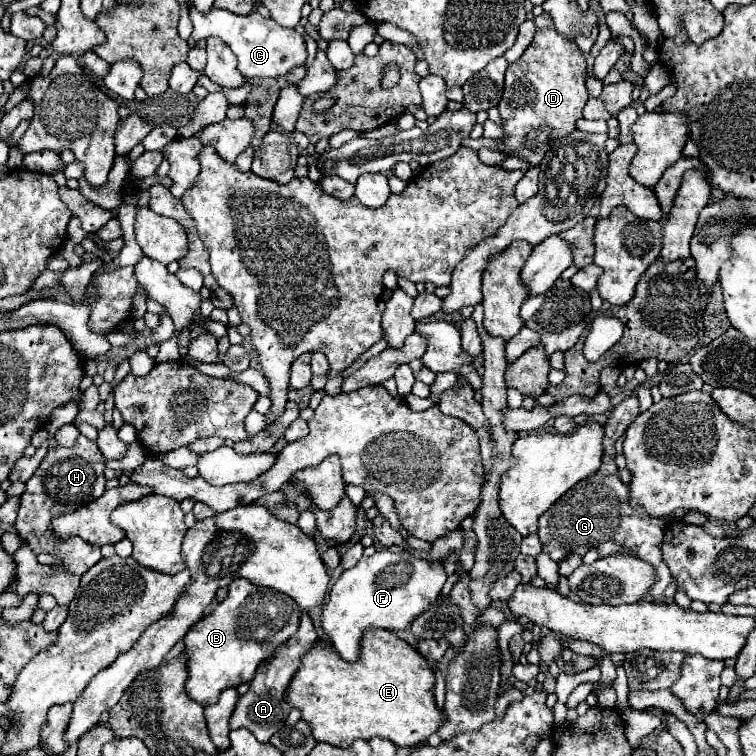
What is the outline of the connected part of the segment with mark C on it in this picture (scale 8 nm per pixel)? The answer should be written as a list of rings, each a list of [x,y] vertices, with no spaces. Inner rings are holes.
[[[190,7],[190,19],[194,25],[192,39],[198,41],[212,35],[224,39],[224,43],[238,57],[238,71],[244,77],[282,77],[292,67],[302,67],[308,59],[304,39],[298,31],[278,25],[274,19],[264,19],[258,11],[242,17],[224,9],[212,9],[208,15],[202,15],[200,11]]]

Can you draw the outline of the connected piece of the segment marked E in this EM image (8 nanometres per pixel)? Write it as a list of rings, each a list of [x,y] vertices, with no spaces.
[[[370,627],[362,635],[360,659],[354,663],[344,661],[330,643],[316,641],[314,647],[300,659],[300,667],[286,689],[286,701],[290,707],[302,713],[302,719],[312,727],[316,741],[324,741],[336,747],[348,747],[360,737],[370,739],[378,735],[390,739],[398,747],[410,747],[424,743],[442,725],[442,711],[434,703],[432,689],[434,673],[430,663],[406,641],[398,639],[392,631]]]

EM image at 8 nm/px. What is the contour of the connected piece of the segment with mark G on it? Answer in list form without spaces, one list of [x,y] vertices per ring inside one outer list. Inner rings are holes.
[[[636,393],[626,397],[618,407],[614,407],[608,413],[608,423],[604,425],[604,459],[602,467],[594,477],[584,479],[580,485],[574,485],[570,491],[560,497],[554,507],[550,507],[538,523],[538,535],[544,547],[544,553],[550,555],[552,561],[560,563],[568,555],[580,555],[584,557],[588,549],[598,549],[598,553],[604,557],[608,553],[622,553],[622,555],[636,555],[656,567],[658,581],[656,587],[650,591],[654,601],[666,603],[662,599],[664,589],[668,587],[672,575],[668,565],[662,561],[662,539],[664,539],[664,521],[650,517],[644,507],[632,507],[630,505],[630,489],[620,481],[618,467],[614,463],[616,451],[614,441],[626,433],[630,423],[640,415],[640,405]],[[608,545],[612,545],[612,551],[608,551]]]

